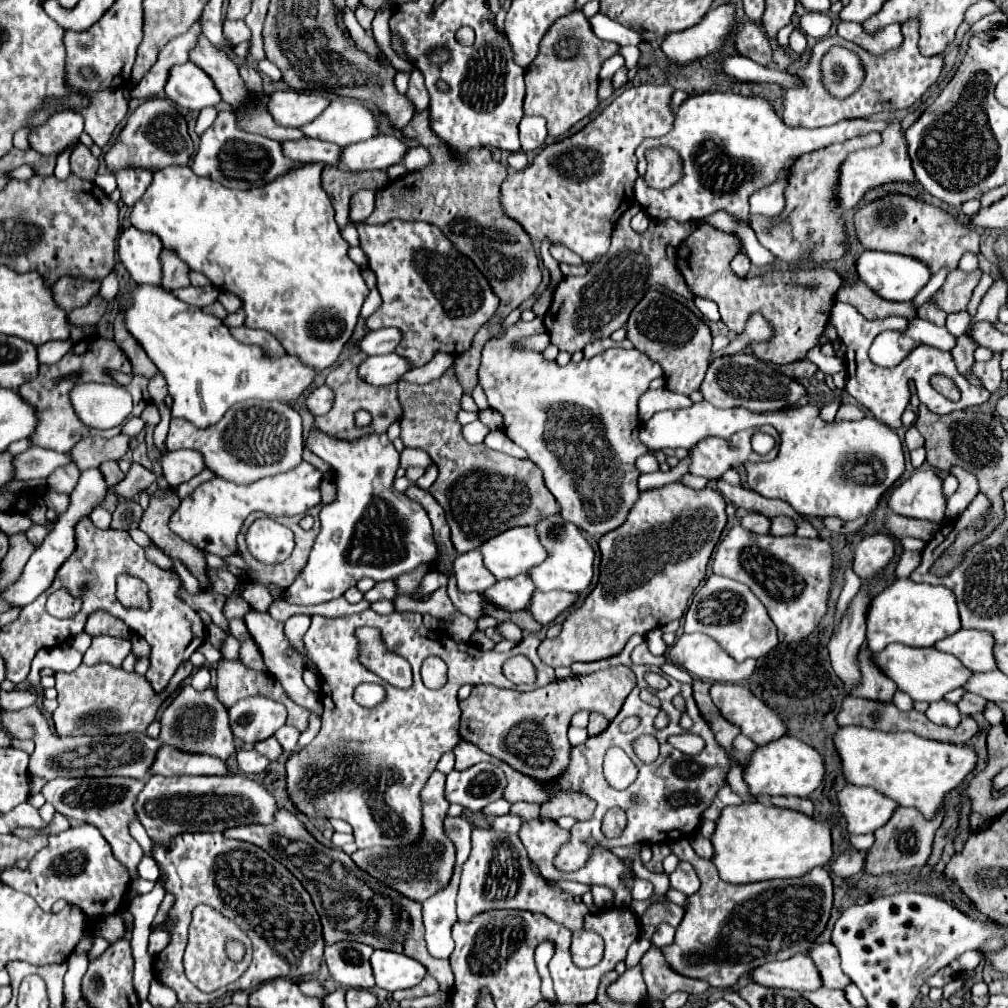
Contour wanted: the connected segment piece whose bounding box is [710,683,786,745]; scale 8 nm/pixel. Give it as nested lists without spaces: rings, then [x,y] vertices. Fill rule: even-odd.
[[[714,683],[710,687],[710,697],[714,701],[714,705],[720,709],[722,717],[730,723],[736,723],[736,727],[740,727],[740,733],[746,735],[748,739],[752,739],[756,745],[766,745],[774,739],[780,739],[786,733],[784,721],[770,711],[770,707],[766,703],[762,703],[758,697],[754,697],[746,687],[742,685],[734,685],[734,683]]]

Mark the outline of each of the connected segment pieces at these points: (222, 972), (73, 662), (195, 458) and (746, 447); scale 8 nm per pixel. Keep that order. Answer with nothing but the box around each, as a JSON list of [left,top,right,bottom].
[[184,907,253,993],[27,647,82,687],[156,449,204,487],[688,425,780,479]]

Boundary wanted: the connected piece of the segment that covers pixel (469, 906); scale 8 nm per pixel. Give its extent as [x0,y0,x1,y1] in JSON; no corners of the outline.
[456,827,588,931]

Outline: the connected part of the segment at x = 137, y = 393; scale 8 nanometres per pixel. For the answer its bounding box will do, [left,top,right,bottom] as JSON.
[126,375,150,417]

